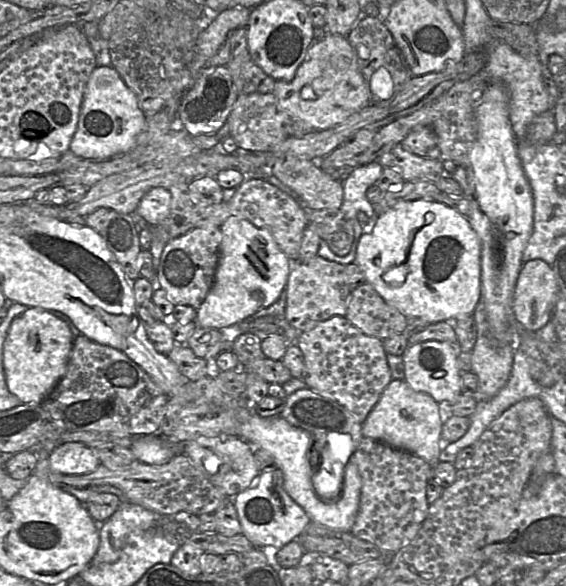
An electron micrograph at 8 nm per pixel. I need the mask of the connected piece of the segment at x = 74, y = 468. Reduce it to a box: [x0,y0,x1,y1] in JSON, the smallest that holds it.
[49,443,100,475]

